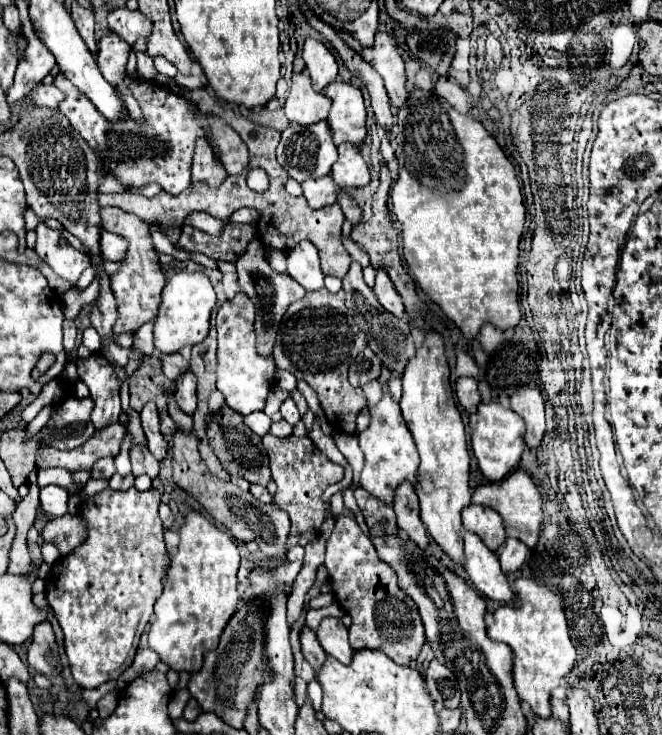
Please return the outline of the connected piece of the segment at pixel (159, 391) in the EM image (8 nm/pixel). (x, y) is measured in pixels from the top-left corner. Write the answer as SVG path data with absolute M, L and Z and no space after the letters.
M153 353L151 357L141 359L137 371L129 379L129 393L131 393L131 407L133 409L143 409L147 401L155 401L159 415L161 415L161 433L165 441L173 437L175 423L167 413L167 397L163 389L175 389L175 383L169 381L163 371L161 371L161 355Z

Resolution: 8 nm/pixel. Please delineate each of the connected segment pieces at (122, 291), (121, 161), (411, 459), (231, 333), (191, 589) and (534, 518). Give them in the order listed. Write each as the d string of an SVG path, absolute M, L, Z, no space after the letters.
M105 207L101 209L101 227L105 231L117 233L129 239L127 257L121 261L121 269L111 277L111 289L117 299L117 311L119 311L119 319L113 327L113 333L115 335L135 333L141 325L145 325L147 321L153 321L159 313L161 291L165 285L163 267L157 263L157 253L153 249L151 235L149 235L149 225L143 223L139 217L125 213L119 207Z
M60 72L58 75L55 85L63 89L66 95L65 101L59 105L59 111L71 121L71 127L77 129L77 133L91 145L91 149L95 149L105 173L117 177L125 189L139 189L149 183L159 183L161 189L171 195L183 193L191 181L191 161L199 137L209 139L211 149L219 153L219 159L223 161L229 175L239 175L249 165L247 145L243 145L243 139L231 129L231 125L227 125L219 117L207 117L199 109L191 111L191 105L183 97L163 89L155 81L135 81L125 75L125 85L131 89L133 97L141 105L143 121L135 121L129 115L125 103L123 119L107 121L95 109L95 105L91 105L91 101L63 76L63 73Z
M389 391L381 397L377 405L369 407L369 413L371 413L371 423L359 435L359 447L365 455L365 467L361 471L359 485L373 497L381 499L383 503L393 505L393 495L395 495L397 485L401 485L403 481L415 483L417 467L419 467L419 453L415 449L409 429L403 423L399 403L391 397Z
M237 293L233 299L225 301L217 311L217 389L223 393L225 403L249 415L253 411L263 411L267 393L275 383L275 363L273 357L257 353L255 335L255 305L245 293Z
M189 511L179 529L179 545L175 553L171 553L171 563L165 573L163 595L155 603L155 615L149 629L149 647L159 653L161 661L167 663L173 671L199 671L203 665L203 653L215 649L219 643L219 635L227 625L229 617L235 613L239 605L237 593L237 569L239 569L239 549L233 539L217 529L211 521L207 521L199 511Z
M523 469L513 471L503 481L489 483L489 485L479 485L473 491L471 501L495 509L503 517L507 537L515 537L515 539L523 541L529 549L533 549L537 545L539 535L541 535L541 523L543 523L543 501L541 501L541 495L539 495L535 483L531 481L531 477Z

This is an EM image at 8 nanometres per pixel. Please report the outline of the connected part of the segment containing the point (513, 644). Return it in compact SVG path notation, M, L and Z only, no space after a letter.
M515 579L517 603L501 605L493 613L493 623L487 627L487 635L493 641L503 641L513 649L513 681L519 697L527 701L535 715L549 717L549 697L563 677L567 677L575 667L577 651L569 637L569 627L559 593L533 579Z

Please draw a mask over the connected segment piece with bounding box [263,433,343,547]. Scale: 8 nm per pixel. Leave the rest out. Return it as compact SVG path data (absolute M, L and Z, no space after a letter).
M267 433L263 437L263 447L267 449L269 461L271 461L271 475L273 481L277 483L277 493L273 497L275 505L279 509L283 509L285 513L289 513L291 517L291 533L289 533L289 547L295 545L307 545L315 535L321 533L321 525L327 517L327 505L321 499L323 491L333 485L339 483L343 479L343 467L333 463L331 459L327 459L309 437L273 437L271 433Z

